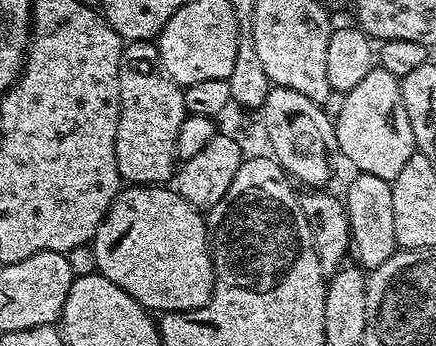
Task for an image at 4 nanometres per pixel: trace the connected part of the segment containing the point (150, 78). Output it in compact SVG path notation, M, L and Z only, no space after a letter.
M134 40L122 47L122 59L120 60L120 109L118 110L118 127L116 128L116 164L118 165L118 176L123 183L133 184L135 186L161 186L169 183L176 174L176 142L180 136L180 126L184 124L186 119L186 104L182 95L183 87L172 81L170 77L164 73L160 67L162 65L162 57L158 55L157 45L150 40Z

